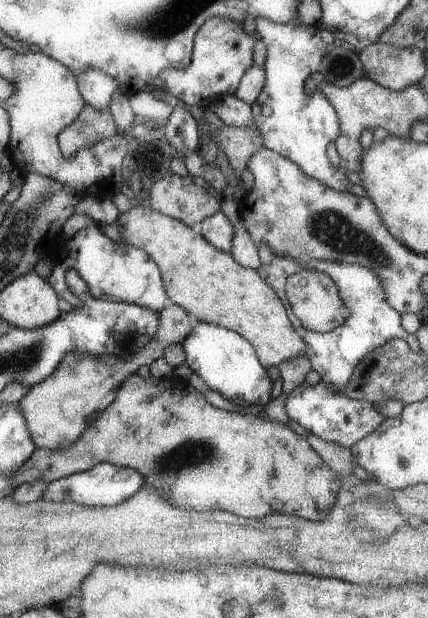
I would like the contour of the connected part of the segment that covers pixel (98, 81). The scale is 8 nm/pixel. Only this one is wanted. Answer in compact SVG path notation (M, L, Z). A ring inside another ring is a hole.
M87 69L78 74L77 79L86 104L99 110L109 109L111 94L120 88L117 81L97 69Z

